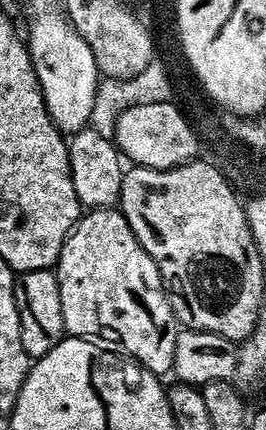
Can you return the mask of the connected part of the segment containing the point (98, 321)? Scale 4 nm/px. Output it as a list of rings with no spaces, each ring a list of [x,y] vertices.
[[[97,207],[80,214],[79,220],[75,222],[74,229],[68,233],[67,239],[63,242],[63,248],[59,254],[59,262],[57,264],[57,274],[59,276],[59,292],[61,293],[63,329],[68,336],[99,337],[95,335],[112,335],[121,346],[131,347],[130,358],[134,362],[146,367],[148,371],[152,371],[154,375],[163,377],[166,376],[166,371],[168,374],[172,370],[173,349],[177,345],[177,337],[179,336],[181,327],[175,318],[175,314],[171,308],[171,300],[163,286],[163,278],[159,275],[159,270],[153,261],[153,257],[149,257],[149,253],[145,253],[145,249],[141,249],[141,245],[135,240],[133,233],[129,229],[122,211],[115,207]]]

